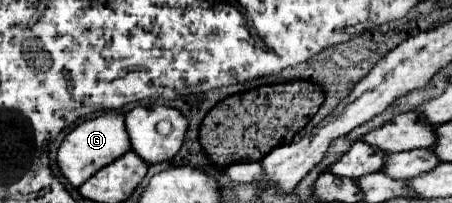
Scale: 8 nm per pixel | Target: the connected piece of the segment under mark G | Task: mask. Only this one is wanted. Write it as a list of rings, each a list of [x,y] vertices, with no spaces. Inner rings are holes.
[[[103,114],[91,120],[81,122],[73,128],[57,150],[57,166],[61,174],[71,182],[71,186],[81,186],[89,176],[93,176],[99,168],[113,162],[117,156],[129,150],[129,136],[125,132],[125,116],[123,114]]]

